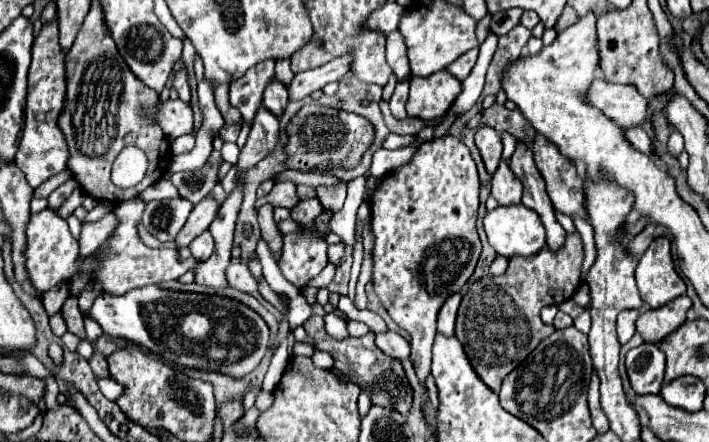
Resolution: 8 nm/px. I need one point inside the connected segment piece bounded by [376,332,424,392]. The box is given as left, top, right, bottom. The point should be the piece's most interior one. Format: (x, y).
(393, 344)

